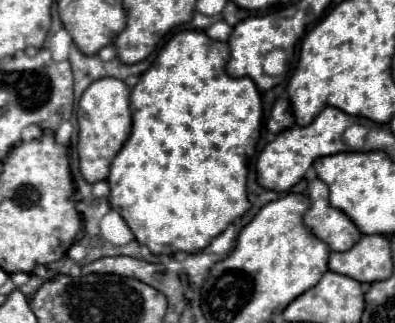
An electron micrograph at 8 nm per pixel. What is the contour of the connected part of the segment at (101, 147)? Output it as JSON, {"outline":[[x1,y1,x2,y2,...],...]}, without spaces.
{"outline":[[103,77,91,83,78,102,78,156,81,161,81,175,89,183,105,181,109,175,109,165,119,153,123,143,131,133,131,109,129,109,131,89,121,79]]}

